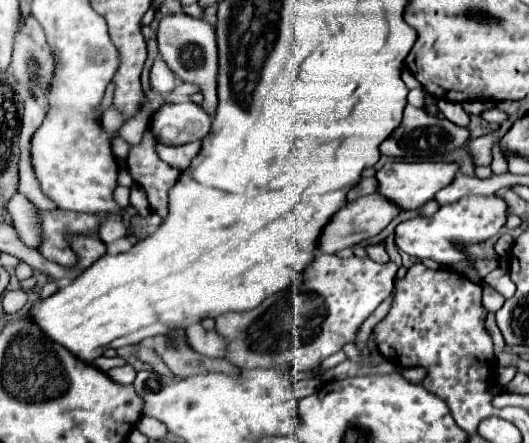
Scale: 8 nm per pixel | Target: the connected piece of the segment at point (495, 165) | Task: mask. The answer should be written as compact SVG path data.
M499 141L493 143L493 151L491 153L493 153L493 161L491 161L493 173L507 173L507 163L505 163L505 157L503 157L503 153L499 149Z

